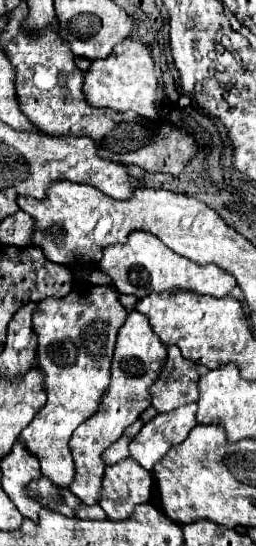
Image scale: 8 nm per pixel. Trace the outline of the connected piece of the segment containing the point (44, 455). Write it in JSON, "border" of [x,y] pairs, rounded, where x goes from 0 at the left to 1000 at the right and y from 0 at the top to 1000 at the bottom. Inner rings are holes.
{"border":[[[434,520],[301,524],[254,546],[184,546],[145,557],[129,601],[152,619],[145,656],[176,685],[184,740],[145,755],[129,773],[82,791],[74,806],[160,846],[160,868],[223,890],[262,894],[293,872],[293,846],[270,824],[285,788],[355,766],[418,718],[434,692],[434,656],[457,608],[496,582],[465,553],[465,535]]]}

